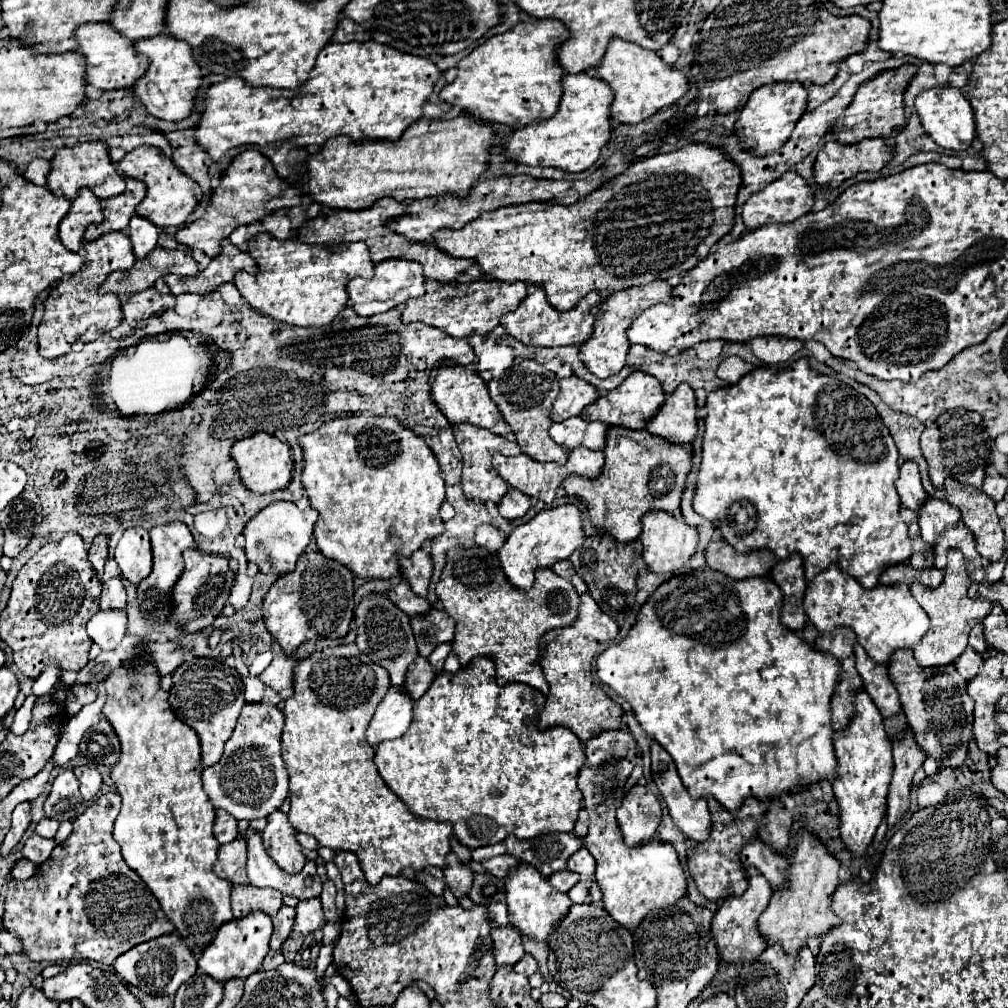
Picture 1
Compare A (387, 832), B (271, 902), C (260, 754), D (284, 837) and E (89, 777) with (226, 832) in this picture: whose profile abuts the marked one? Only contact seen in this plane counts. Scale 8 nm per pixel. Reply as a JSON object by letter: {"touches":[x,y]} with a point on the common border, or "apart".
{"A":"apart","B":"apart","C":{"touches":[227,812]},"D":"apart","E":"apart"}

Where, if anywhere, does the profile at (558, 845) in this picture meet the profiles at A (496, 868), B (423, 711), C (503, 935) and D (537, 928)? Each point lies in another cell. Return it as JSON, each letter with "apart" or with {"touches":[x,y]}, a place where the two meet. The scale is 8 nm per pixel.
{"A":{"touches":[514,856]},"B":{"touches":[536,836]},"C":"apart","D":{"touches":[535,868]}}

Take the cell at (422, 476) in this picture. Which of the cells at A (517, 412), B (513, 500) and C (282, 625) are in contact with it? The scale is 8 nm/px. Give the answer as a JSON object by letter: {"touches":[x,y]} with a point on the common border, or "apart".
{"A":"apart","B":"apart","C":{"touches":[337,562]}}

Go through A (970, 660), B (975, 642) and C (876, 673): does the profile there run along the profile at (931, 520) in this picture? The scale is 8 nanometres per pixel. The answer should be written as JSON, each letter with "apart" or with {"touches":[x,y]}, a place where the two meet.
{"A":"apart","B":"apart","C":"apart"}

